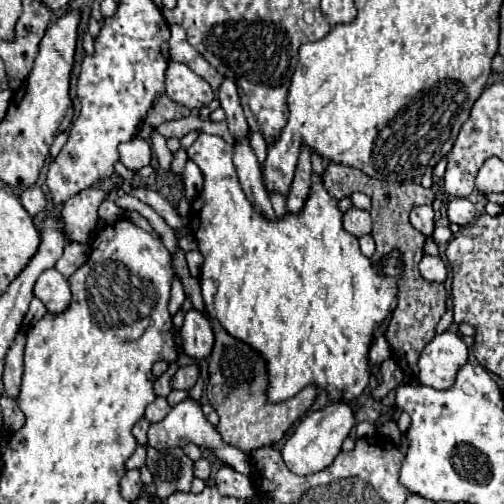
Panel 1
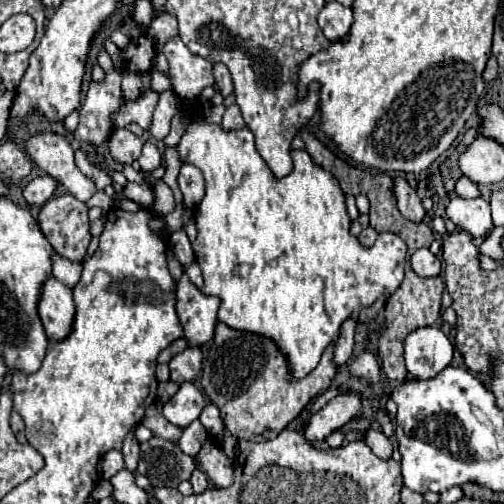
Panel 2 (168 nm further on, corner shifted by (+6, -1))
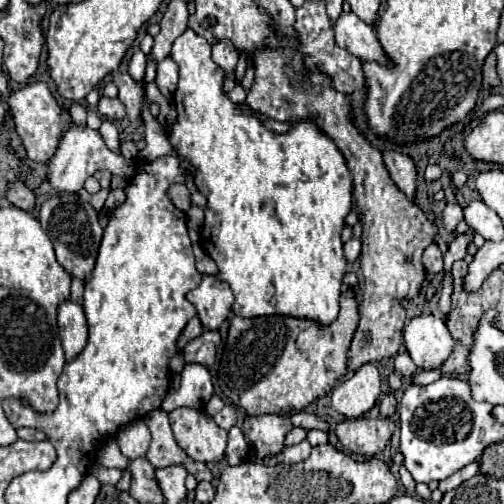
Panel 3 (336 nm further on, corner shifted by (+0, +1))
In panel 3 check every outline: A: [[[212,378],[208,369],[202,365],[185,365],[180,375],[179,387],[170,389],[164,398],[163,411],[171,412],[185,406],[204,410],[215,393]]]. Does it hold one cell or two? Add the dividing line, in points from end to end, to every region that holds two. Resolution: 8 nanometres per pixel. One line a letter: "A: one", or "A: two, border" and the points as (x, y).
A: one

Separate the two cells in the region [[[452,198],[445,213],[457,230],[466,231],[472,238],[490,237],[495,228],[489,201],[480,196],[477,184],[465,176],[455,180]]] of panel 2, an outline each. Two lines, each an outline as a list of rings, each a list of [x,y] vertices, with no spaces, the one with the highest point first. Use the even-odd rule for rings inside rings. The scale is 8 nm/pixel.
[[[465,176],[460,177],[455,181],[456,183],[454,183],[452,195],[468,199],[480,196],[480,190],[478,189],[477,184],[470,181],[470,179],[467,179]]]
[[[452,195],[445,213],[457,230],[466,231],[472,238],[485,240],[495,228],[489,201],[481,196],[468,199]]]

